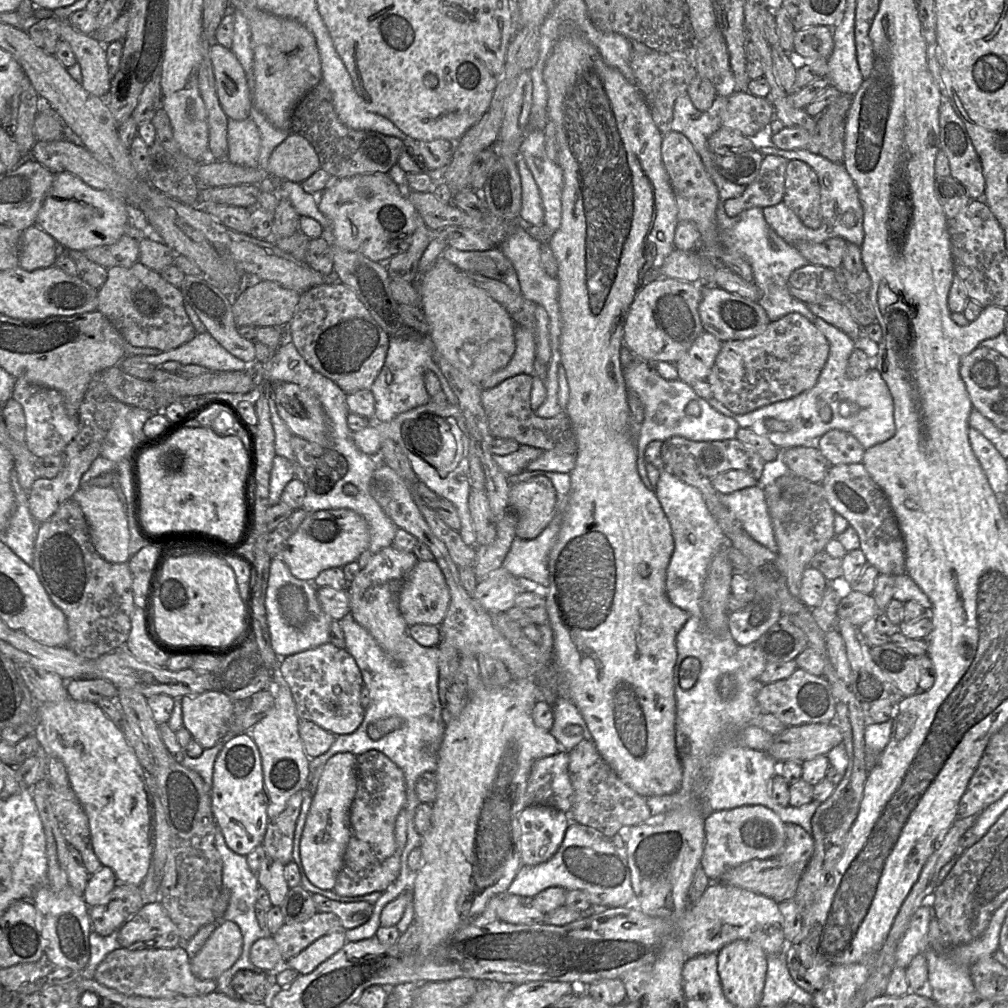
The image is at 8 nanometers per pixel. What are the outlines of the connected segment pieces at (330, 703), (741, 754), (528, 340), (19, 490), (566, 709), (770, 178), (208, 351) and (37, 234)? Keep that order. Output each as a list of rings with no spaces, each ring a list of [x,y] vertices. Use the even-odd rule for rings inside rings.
[[[326,643],[279,659],[279,677],[291,690],[300,720],[312,721],[335,736],[351,734],[362,723],[365,715],[360,701],[363,678],[346,649]]]
[[[738,738],[731,740],[730,745],[728,744],[728,748],[724,749],[721,754],[718,752],[717,757],[713,760],[713,775],[706,785],[704,797],[701,797],[701,801],[706,800],[708,811],[729,810],[746,805],[762,805],[772,810],[784,823],[797,824],[811,834],[811,819],[820,803],[812,801],[800,807],[782,807],[775,803],[769,794],[769,780],[776,772],[779,772],[781,764],[770,757],[766,751],[749,748],[737,742],[736,739]]]
[[[515,325],[515,351],[509,363],[484,380],[481,389],[490,389],[518,374],[533,376],[536,358],[535,333],[523,326]]]
[[[15,468],[11,472],[10,480],[15,506],[1,540],[26,564],[33,567],[34,547],[40,524],[29,511],[29,493],[20,486]]]
[[[558,676],[559,697],[555,702],[554,721],[549,733],[563,746],[568,754],[582,740],[592,741],[592,736],[576,705],[568,698],[567,685],[560,681]],[[568,725],[578,725],[582,729],[580,735],[566,735],[565,728]]]
[[[765,156],[756,179],[746,186],[743,194],[728,199],[724,208],[729,217],[754,207],[767,208],[783,201],[785,193],[786,169],[790,161],[782,156]]]
[[[207,331],[196,334],[191,341],[173,350],[139,358],[141,362],[154,367],[167,361],[177,361],[181,364],[202,366],[215,372],[249,370],[248,363],[228,352]]]
[[[37,225],[30,226],[21,232],[19,267],[26,271],[52,267],[60,251],[62,251],[62,247],[48,233]]]

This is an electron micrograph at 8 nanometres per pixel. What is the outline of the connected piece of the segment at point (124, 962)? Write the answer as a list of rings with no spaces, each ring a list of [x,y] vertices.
[[[116,944],[93,973],[93,978],[107,988],[128,996],[176,998],[203,996],[215,992],[215,980],[202,980],[193,975],[183,945],[171,949],[129,950]]]

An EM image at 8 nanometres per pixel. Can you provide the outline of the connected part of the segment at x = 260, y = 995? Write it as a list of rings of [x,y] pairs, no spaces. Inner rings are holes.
[[[250,970],[238,971],[231,986],[240,999],[252,1004],[267,1003],[279,987],[273,982],[273,974]]]

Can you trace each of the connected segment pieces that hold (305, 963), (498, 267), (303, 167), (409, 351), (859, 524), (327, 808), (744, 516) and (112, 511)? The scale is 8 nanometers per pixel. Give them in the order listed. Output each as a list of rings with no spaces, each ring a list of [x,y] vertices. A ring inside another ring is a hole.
[[[342,929],[320,937],[284,965],[296,970],[300,975],[311,973],[345,945],[345,932],[346,930]]]
[[[446,247],[442,256],[464,272],[501,281],[515,294],[522,295],[514,266],[500,248],[485,251],[460,251]]]
[[[290,133],[272,151],[264,171],[282,180],[301,183],[319,168],[313,146],[299,134]]]
[[[426,335],[426,337],[421,339],[390,337],[384,366],[370,389],[375,399],[373,419],[378,422],[389,422],[403,412],[430,402],[432,397],[426,390],[424,380],[426,371],[432,371],[437,375],[440,388],[446,395],[447,403],[455,405],[457,397],[435,362],[435,349],[429,336]]]
[[[862,462],[831,465],[821,485],[833,511],[844,517],[857,532],[859,549],[868,564],[874,566],[880,574],[905,574],[905,543],[898,521],[886,494],[873,481]]]
[[[340,752],[328,759],[301,836],[300,858],[306,876],[313,885],[323,890],[334,888],[351,837],[349,812],[357,788],[356,765],[357,756],[350,752]]]
[[[761,485],[728,494],[719,493],[719,498],[752,539],[770,551],[777,552],[771,518]]]
[[[80,486],[72,496],[81,507],[90,537],[98,554],[110,563],[127,563],[130,559],[130,531],[125,507],[112,487]]]

